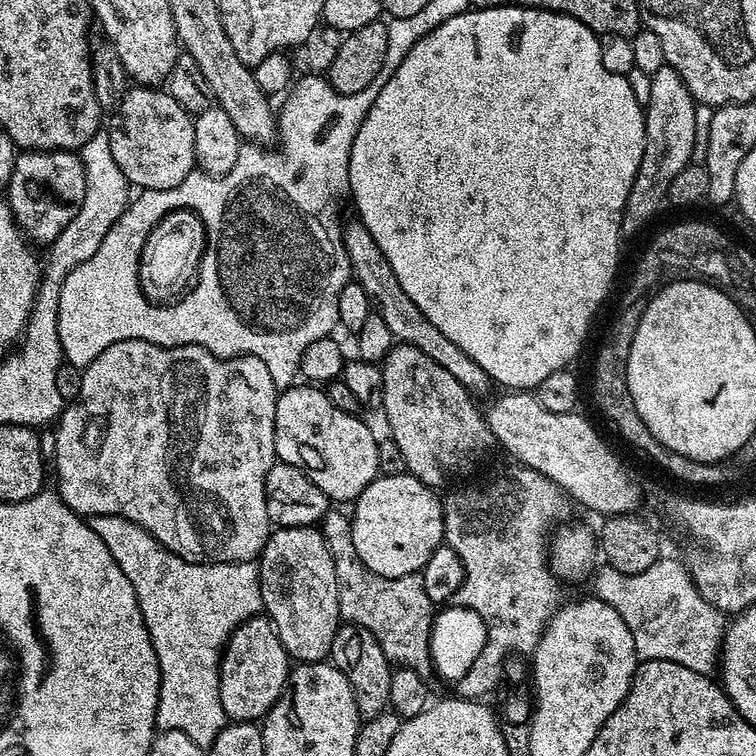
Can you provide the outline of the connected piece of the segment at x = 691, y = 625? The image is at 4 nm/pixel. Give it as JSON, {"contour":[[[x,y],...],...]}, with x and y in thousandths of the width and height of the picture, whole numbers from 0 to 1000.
{"contour":[[[874,738],[849,759],[823,759],[799,749],[787,758],[788,792],[804,798],[823,815],[848,874],[897,876],[919,889],[940,890],[955,868],[959,811],[934,796],[903,745]]]}

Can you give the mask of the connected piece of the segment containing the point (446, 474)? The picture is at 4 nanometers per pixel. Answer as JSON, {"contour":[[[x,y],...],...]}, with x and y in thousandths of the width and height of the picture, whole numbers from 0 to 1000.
{"contour":[[[525,454],[516,462],[505,478],[505,541],[513,554],[516,579],[526,585],[526,595],[532,595],[532,606],[537,606],[537,620],[544,628],[552,630],[567,646],[581,647],[581,640],[591,638],[597,630],[624,619],[640,603],[646,591],[652,591],[651,570],[646,567],[642,546],[630,541],[626,520],[619,519],[579,479],[563,474],[558,463],[541,455]]]}

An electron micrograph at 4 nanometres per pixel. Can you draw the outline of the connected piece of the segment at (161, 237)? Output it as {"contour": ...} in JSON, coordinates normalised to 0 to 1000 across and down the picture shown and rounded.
{"contour":[[[220,275],[220,280],[201,291],[180,336],[183,354],[177,357],[177,368],[183,370],[185,392],[254,392],[257,384],[263,384],[267,336],[276,328],[275,312],[272,286],[230,283],[230,275]]]}

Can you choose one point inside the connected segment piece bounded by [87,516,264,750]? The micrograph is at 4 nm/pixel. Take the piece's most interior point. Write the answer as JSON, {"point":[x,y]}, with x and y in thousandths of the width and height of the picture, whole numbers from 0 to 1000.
{"point":[251,807]}

